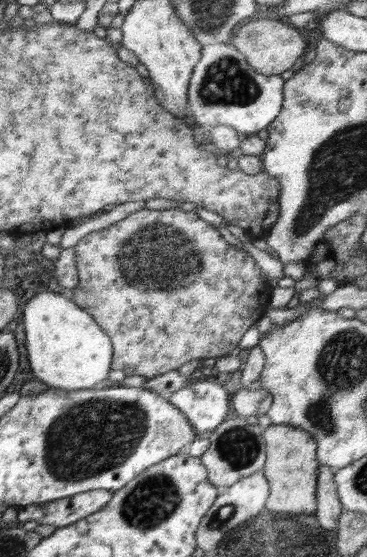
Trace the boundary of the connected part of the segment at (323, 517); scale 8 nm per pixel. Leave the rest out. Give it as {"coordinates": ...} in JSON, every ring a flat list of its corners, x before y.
{"coordinates":[[320,466,316,489,316,520,323,529,331,531,338,528,338,517,344,510,340,502,333,466]]}

